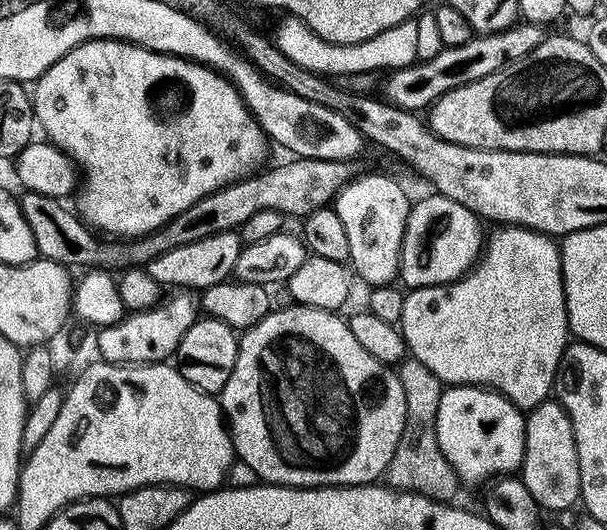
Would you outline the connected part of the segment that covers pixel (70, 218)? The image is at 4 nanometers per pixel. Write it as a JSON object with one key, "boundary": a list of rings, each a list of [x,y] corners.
{"boundary":[[[310,157],[289,159],[286,165],[277,165],[266,173],[254,172],[240,181],[215,190],[211,195],[199,199],[199,203],[187,207],[187,211],[173,218],[163,228],[136,239],[102,239],[76,212],[65,209],[56,197],[24,192],[19,203],[27,225],[35,236],[37,252],[44,260],[66,267],[78,265],[81,271],[124,271],[133,266],[148,266],[151,259],[175,247],[207,239],[207,235],[240,230],[256,212],[275,209],[289,217],[305,219],[315,210],[326,208],[340,190],[358,176],[357,167],[357,161],[328,161]]]}

